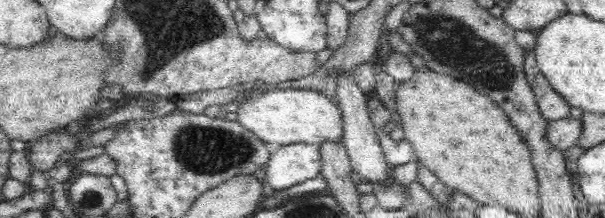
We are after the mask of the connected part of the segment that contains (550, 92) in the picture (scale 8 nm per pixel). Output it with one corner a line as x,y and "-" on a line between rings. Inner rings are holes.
536,45
530,49
523,49
523,72
525,72
527,83
533,90
537,110
548,122
563,119
568,116
571,106
551,88
539,71
536,66
535,47

